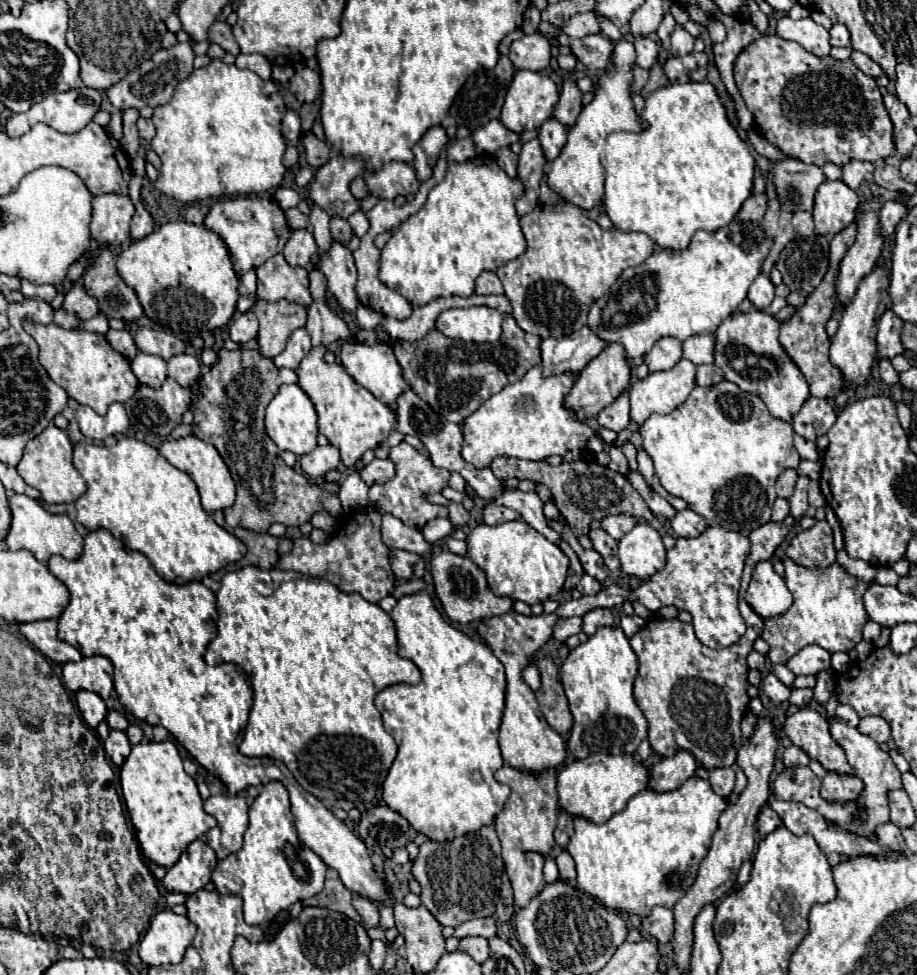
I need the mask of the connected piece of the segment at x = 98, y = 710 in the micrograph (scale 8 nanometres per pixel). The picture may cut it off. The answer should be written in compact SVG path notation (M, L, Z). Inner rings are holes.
M79 690L75 694L75 700L77 700L77 708L83 716L83 720L91 726L91 728L97 728L97 724L105 718L107 714L107 704L103 702L103 698L95 692L89 692L89 690Z

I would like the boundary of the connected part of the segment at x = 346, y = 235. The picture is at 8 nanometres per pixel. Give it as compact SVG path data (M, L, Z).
M333 216L331 222L329 222L329 228L331 228L333 240L339 242L339 244L343 244L343 246L345 246L345 244L351 240L351 236L353 236L353 230L351 230L351 226L349 226L349 222L347 222L345 218Z

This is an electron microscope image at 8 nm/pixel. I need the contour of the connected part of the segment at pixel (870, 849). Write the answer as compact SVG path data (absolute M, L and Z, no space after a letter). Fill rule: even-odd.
M771 798L771 800L769 800L769 806L779 814L779 818L783 820L783 826L787 826L787 828L789 828L793 834L797 834L797 836L811 834L811 836L817 840L819 848L821 848L825 854L831 854L831 852L845 854L845 856L857 856L857 854L883 854L883 848L877 846L875 842L871 842L869 838L863 838L863 836L859 838L857 834L853 834L853 832L849 832L849 830L845 830L845 828L841 828L841 826L837 826L837 824L827 822L819 812L807 808L807 806L801 804L801 802L781 802L781 800Z

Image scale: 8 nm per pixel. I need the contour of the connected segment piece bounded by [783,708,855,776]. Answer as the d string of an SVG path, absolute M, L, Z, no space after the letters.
M799 708L795 714L787 716L783 730L793 746L801 748L811 760L817 760L827 772L855 774L843 748L831 738L827 720L817 710Z

